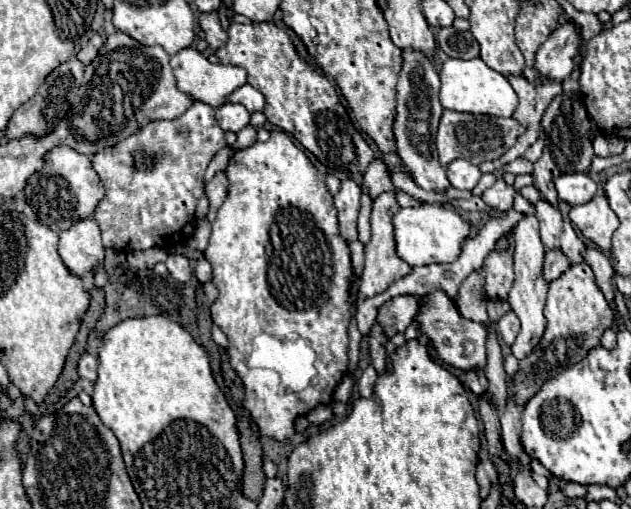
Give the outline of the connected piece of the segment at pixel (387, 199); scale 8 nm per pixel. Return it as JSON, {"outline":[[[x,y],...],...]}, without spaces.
{"outline":[[[384,191],[378,195],[378,199],[372,205],[372,217],[370,217],[370,225],[372,225],[372,239],[366,245],[366,263],[364,263],[364,273],[362,273],[362,283],[360,283],[360,291],[358,291],[358,301],[372,297],[376,293],[386,291],[394,281],[406,277],[412,273],[412,267],[406,265],[406,261],[402,261],[394,249],[394,225],[390,225],[390,217],[394,217],[394,213],[398,213],[400,205],[396,201],[396,193],[394,191]]]}

